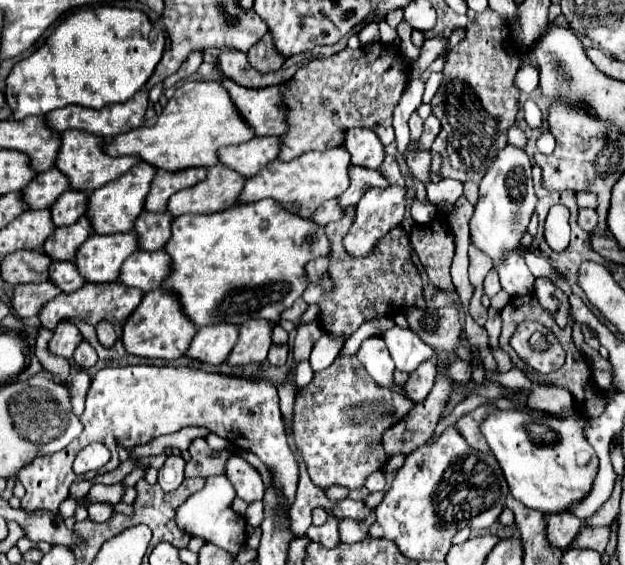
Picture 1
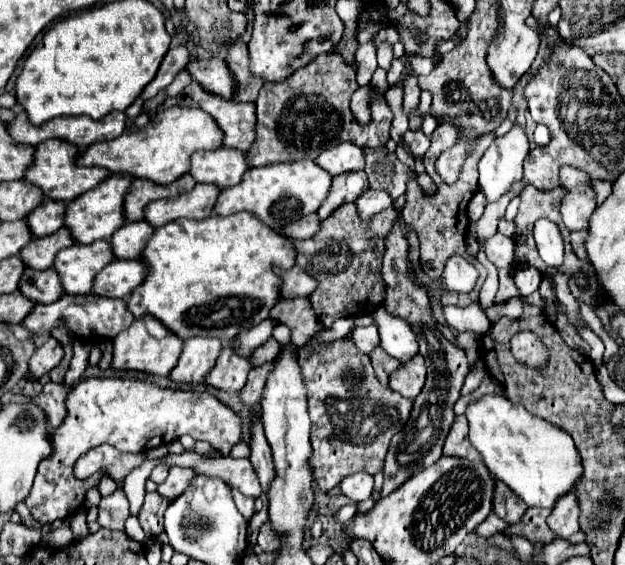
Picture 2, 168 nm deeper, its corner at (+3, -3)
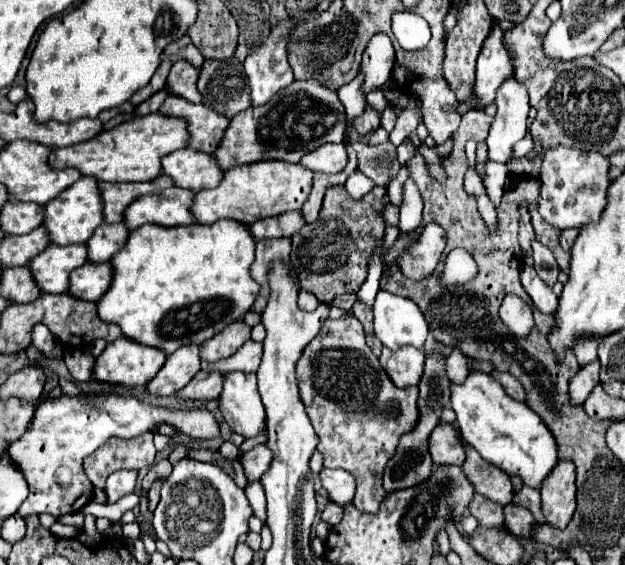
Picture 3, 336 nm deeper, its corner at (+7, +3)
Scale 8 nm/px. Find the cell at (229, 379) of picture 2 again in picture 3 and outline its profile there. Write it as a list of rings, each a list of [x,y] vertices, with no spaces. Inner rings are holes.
[[[200,370],[194,376],[194,380],[178,392],[178,396],[180,398],[190,398],[190,400],[200,400],[200,402],[216,400],[222,392],[222,386],[224,386],[224,374],[222,372]]]

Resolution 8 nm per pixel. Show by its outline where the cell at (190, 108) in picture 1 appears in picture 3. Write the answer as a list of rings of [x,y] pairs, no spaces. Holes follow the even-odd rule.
[[[154,112],[122,122],[112,130],[104,130],[102,134],[98,134],[98,138],[92,138],[90,142],[52,150],[50,166],[78,168],[84,176],[96,176],[100,182],[146,182],[162,174],[162,156],[186,148],[188,140],[190,132],[186,118]]]

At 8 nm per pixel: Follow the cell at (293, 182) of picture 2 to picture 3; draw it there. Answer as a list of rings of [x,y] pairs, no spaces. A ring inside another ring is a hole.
[[[262,160],[232,168],[224,172],[224,180],[216,188],[202,190],[196,194],[192,206],[194,218],[196,222],[202,224],[210,224],[220,218],[234,218],[238,222],[250,224],[262,218],[280,216],[288,210],[300,210],[310,196],[312,174],[314,172],[304,168],[302,164],[292,164],[282,160]]]

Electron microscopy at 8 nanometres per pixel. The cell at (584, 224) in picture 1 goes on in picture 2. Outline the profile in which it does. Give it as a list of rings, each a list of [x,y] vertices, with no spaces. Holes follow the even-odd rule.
[[[560,168],[560,186],[566,192],[560,204],[560,216],[566,228],[586,230],[588,220],[596,208],[596,196],[590,176],[578,168]]]

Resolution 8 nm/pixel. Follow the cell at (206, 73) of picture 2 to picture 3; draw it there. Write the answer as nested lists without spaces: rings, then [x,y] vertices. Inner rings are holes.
[[[176,60],[172,70],[170,70],[166,88],[168,88],[170,94],[176,94],[176,96],[186,98],[188,102],[200,104],[202,102],[202,94],[200,94],[198,86],[196,86],[198,78],[200,78],[200,68],[192,66],[186,60]]]

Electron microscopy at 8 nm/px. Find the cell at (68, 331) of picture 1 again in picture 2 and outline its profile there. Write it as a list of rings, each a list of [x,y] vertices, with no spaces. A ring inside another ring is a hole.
[[[48,338],[40,348],[36,348],[34,356],[28,360],[28,380],[38,380],[42,376],[46,376],[54,366],[58,366],[58,362],[62,360],[64,350],[58,344],[58,340]]]

